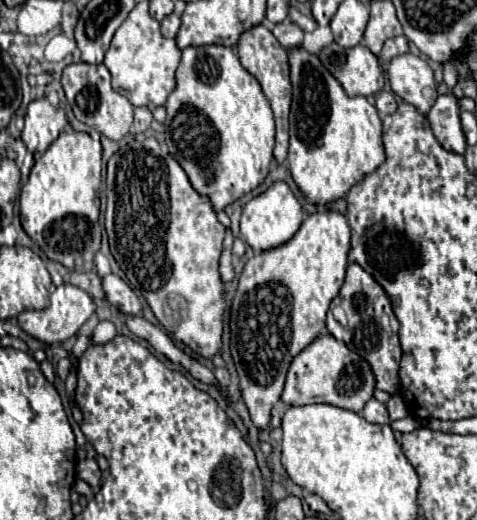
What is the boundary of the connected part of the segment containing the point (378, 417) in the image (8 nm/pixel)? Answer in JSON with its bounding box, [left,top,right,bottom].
[361,399,391,423]

